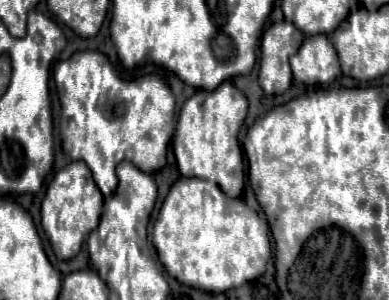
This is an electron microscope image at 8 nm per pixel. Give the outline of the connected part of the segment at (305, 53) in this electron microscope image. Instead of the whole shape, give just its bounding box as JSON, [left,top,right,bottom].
[290,34,341,90]

